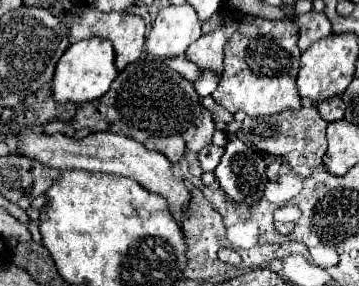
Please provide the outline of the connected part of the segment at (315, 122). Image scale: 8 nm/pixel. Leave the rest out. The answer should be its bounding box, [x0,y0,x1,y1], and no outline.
[242,100,328,178]

